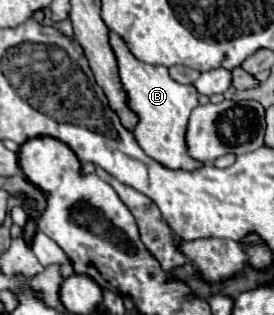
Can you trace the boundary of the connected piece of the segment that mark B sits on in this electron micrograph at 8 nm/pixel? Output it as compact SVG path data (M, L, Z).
M110 33L110 45L114 49L114 55L118 59L120 67L120 79L124 85L124 91L128 95L130 109L140 117L134 137L142 151L158 161L160 165L166 165L166 169L198 169L202 165L200 161L194 161L186 153L186 125L190 111L198 105L198 91L194 85L182 85L176 83L164 65L150 65L144 61L138 61L130 49L126 49L126 41L118 37L118 33Z

